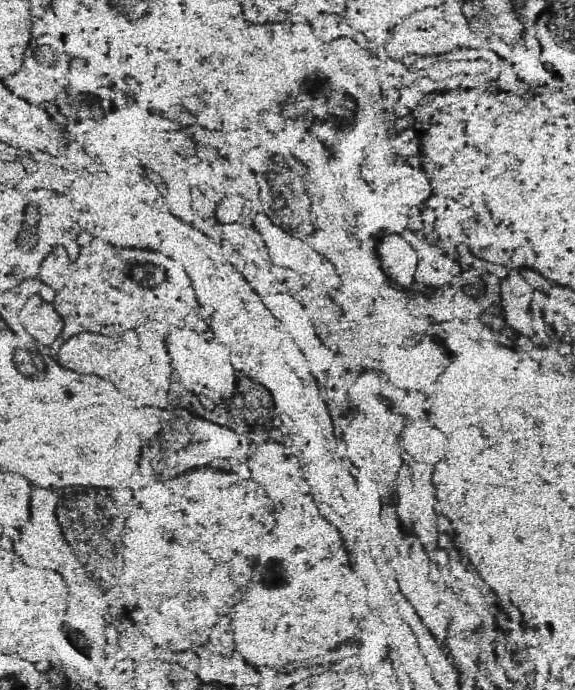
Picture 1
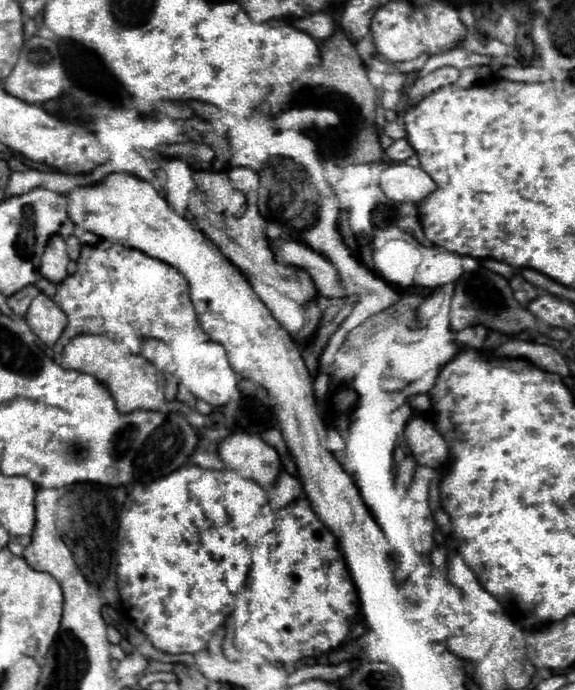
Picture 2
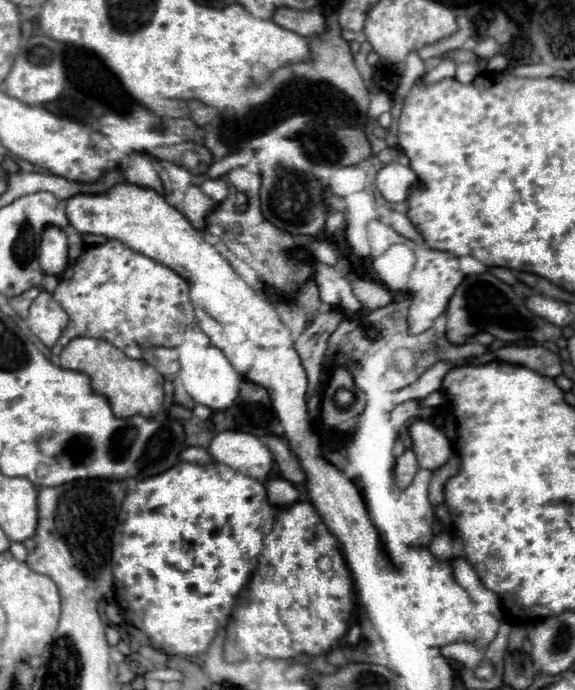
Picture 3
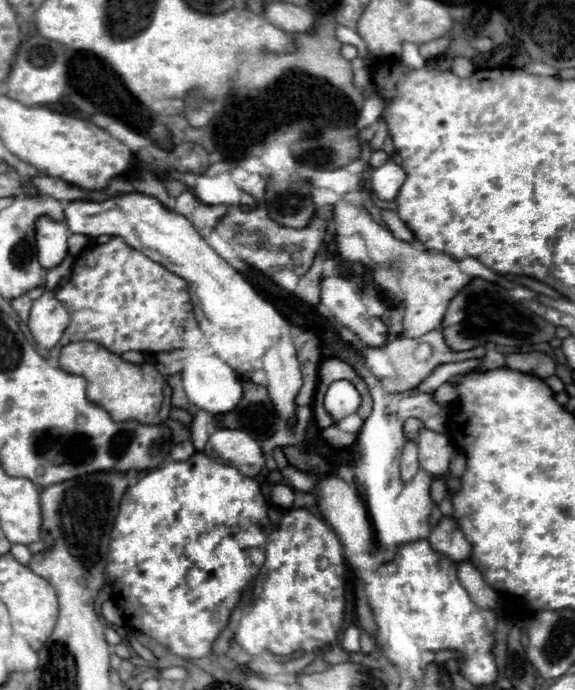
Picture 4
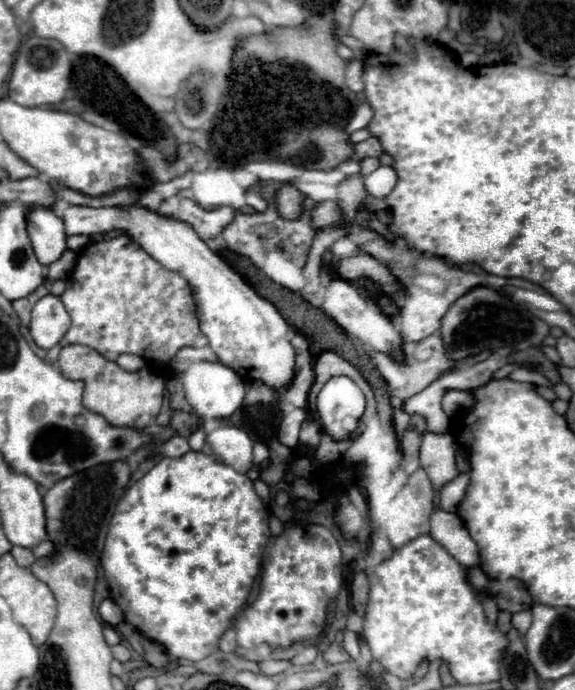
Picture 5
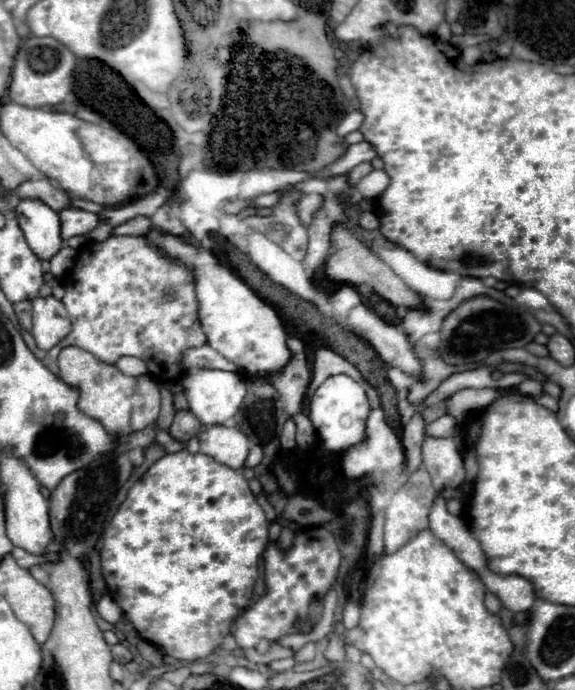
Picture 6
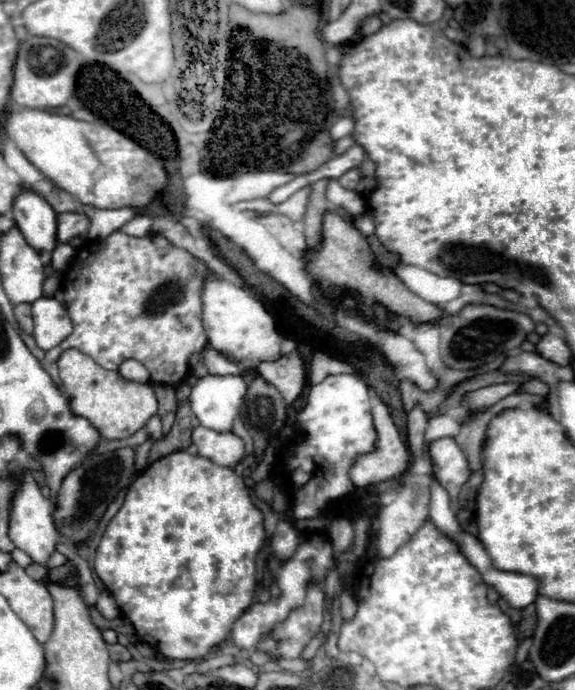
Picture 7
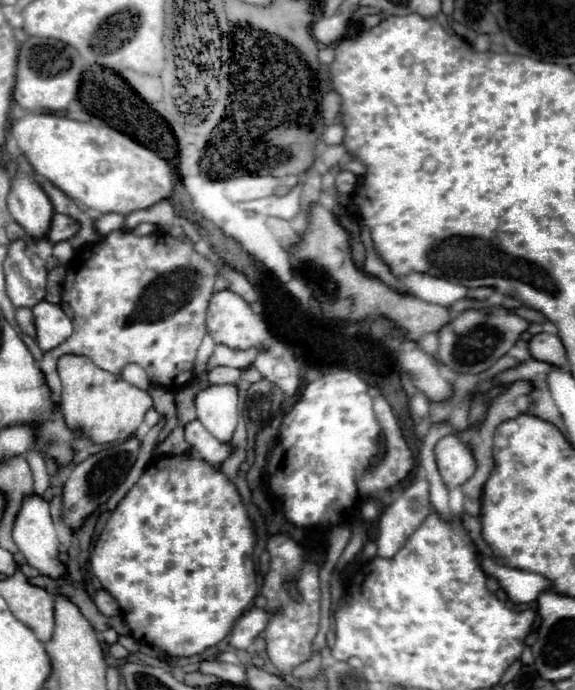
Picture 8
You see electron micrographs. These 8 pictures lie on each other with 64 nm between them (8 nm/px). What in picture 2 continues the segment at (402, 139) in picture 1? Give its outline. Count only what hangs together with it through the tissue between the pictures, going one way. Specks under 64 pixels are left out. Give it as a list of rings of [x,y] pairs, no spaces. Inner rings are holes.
[[[394,140],[392,146],[386,150],[386,156],[396,162],[404,162],[404,160],[412,158],[414,154],[416,154],[416,150],[412,148],[412,144],[408,140]]]

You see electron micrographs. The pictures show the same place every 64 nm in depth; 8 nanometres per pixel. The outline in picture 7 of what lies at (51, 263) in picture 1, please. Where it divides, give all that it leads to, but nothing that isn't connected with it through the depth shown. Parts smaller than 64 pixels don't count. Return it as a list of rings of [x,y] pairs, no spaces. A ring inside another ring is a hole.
[[[24,188],[14,200],[12,214],[26,242],[36,252],[52,252],[58,246],[56,212],[42,196],[36,196],[36,192],[28,192]]]

